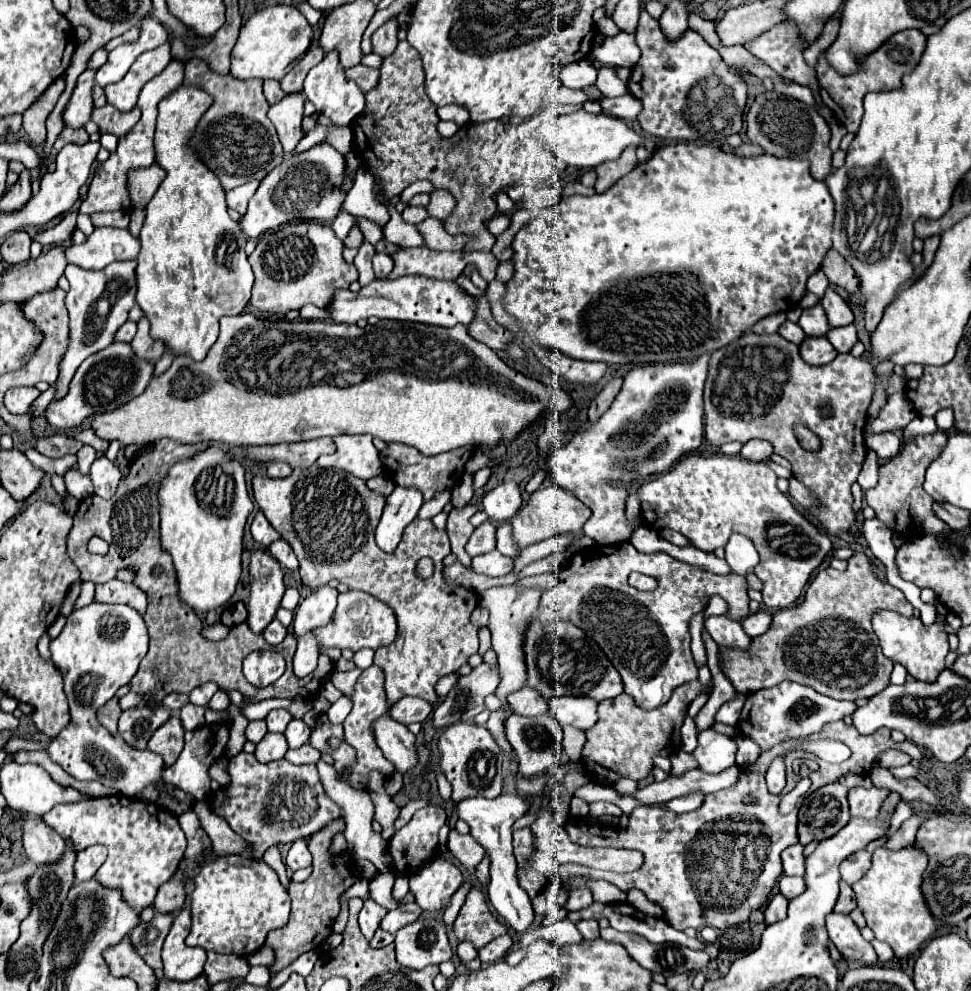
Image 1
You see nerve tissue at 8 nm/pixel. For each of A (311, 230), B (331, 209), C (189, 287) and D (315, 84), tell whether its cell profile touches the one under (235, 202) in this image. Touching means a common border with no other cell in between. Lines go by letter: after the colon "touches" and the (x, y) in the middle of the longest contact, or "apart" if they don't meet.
A: apart
B: touches (250, 198)
C: touches (226, 200)
D: apart

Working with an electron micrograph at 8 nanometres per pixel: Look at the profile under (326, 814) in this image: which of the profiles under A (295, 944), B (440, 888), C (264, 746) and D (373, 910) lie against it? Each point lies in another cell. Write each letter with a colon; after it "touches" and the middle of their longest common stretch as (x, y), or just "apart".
A: touches (321, 827)
B: apart
C: touches (266, 762)
D: apart

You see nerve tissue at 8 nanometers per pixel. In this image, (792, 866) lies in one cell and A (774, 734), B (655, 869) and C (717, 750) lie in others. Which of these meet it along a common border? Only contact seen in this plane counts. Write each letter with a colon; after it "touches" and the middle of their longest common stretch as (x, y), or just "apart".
A: apart
B: touches (781, 859)
C: apart

